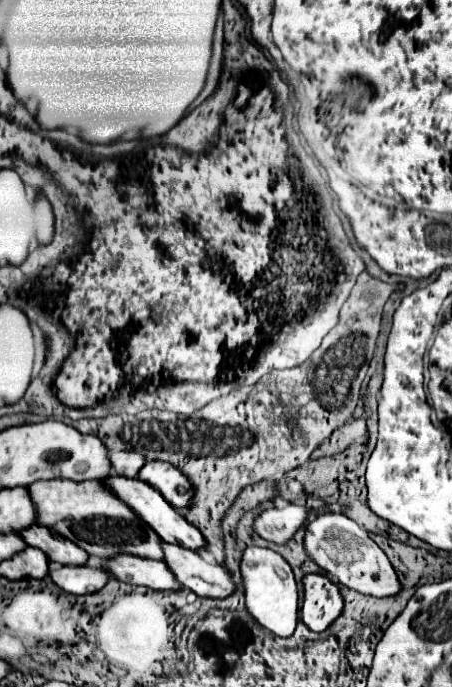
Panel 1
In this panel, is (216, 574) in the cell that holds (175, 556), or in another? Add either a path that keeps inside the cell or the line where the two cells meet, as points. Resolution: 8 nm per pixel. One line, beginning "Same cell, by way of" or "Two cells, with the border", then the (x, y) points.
Same cell, by way of (196, 568)

